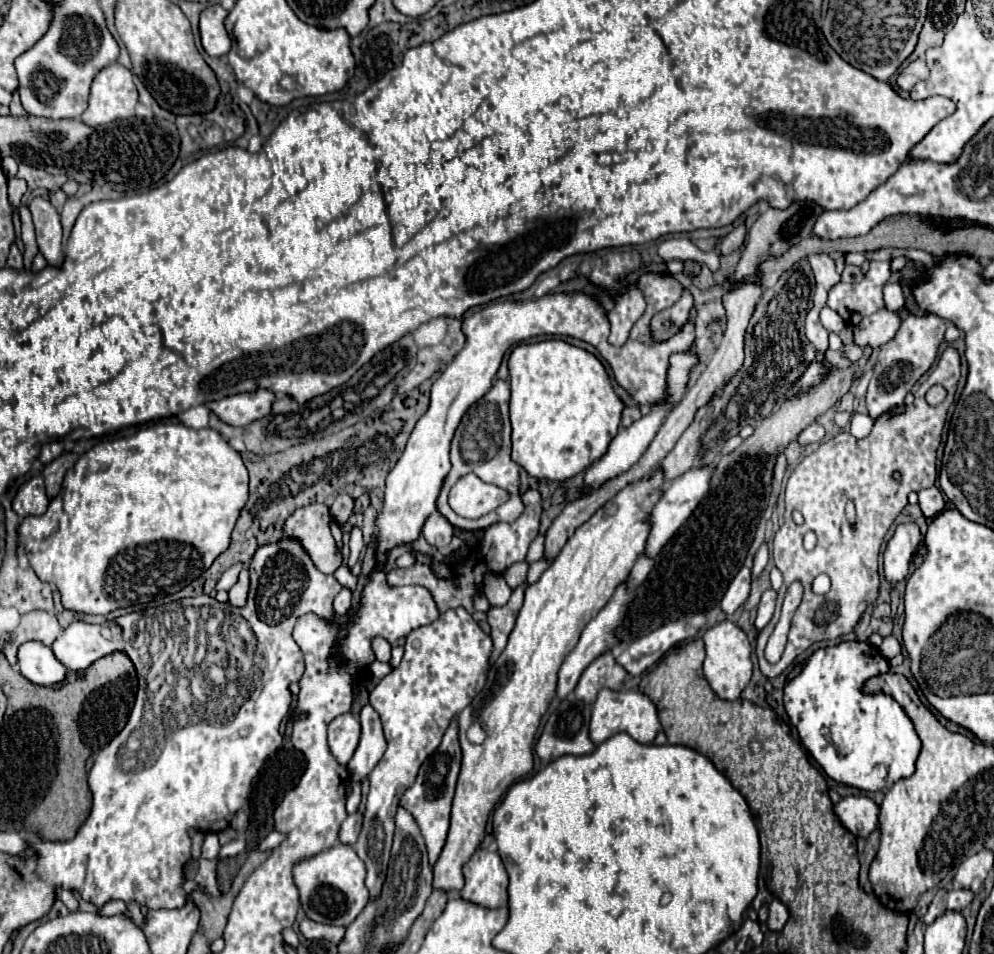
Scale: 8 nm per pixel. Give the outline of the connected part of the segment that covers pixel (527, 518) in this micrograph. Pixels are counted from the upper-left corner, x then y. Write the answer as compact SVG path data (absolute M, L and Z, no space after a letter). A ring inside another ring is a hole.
M528 488L522 494L524 502L524 512L518 520L510 524L492 524L486 528L486 534L480 542L480 546L472 552L470 558L464 562L458 562L456 568L450 572L448 578L440 578L436 570L432 568L432 560L420 552L412 552L416 562L410 568L394 568L386 574L388 586L404 586L404 584L422 584L430 590L440 614L450 610L450 608L464 608L466 612L474 612L474 596L482 592L484 588L484 576L486 574L504 574L512 564L522 562L526 558L530 542L538 536L538 526L540 526L540 516L542 516L542 498L540 492L534 488Z

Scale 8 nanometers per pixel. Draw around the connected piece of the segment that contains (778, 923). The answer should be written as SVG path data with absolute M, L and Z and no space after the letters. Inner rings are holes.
M772 900L770 904L770 918L768 918L768 928L770 930L782 930L788 920L788 908L780 900Z

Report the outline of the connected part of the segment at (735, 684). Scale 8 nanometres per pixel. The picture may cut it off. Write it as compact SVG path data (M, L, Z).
M724 620L724 622L712 626L704 632L704 644L706 644L704 676L706 676L708 684L724 700L740 698L742 690L746 688L746 684L752 678L752 660L750 660L752 648L750 648L746 632L738 624L730 622L730 620Z

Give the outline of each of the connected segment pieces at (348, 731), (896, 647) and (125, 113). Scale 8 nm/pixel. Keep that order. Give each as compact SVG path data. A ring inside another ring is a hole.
M340 714L328 726L328 744L334 752L334 758L346 766L352 758L360 738L360 722L354 714Z
M886 636L884 642L880 644L880 652L882 652L882 656L886 656L888 660L894 658L894 656L900 652L900 648L902 648L902 646L900 646L900 642L898 642L894 636Z
M112 62L102 68L90 90L90 104L82 114L82 120L90 126L108 124L118 118L134 116L138 92L132 80L132 72L120 62Z

